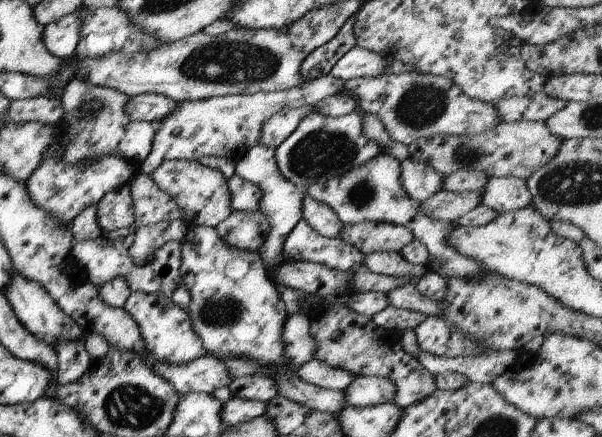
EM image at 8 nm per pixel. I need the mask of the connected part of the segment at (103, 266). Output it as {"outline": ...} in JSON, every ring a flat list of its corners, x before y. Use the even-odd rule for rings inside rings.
{"outline":[[131,227,112,233,102,232,101,236,96,239,85,239,81,242,73,241,69,250,70,254,97,290,112,279,123,279,130,293,142,291,144,294,158,293,169,297,174,289,181,284,181,274,179,273,181,244,172,240,165,242,157,250,154,250,141,265,137,265,128,256,135,229,135,227]]}

